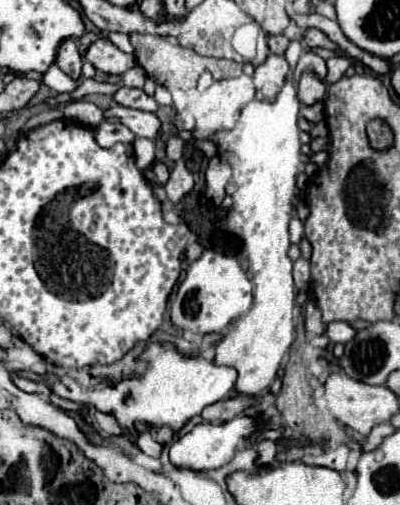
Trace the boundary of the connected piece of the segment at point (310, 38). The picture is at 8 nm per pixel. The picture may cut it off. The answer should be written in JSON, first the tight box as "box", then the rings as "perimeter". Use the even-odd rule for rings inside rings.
{"box":[304,29,342,53],"perimeter":[[[306,29],[304,31],[304,43],[310,47],[310,49],[316,49],[316,47],[322,47],[322,49],[330,49],[334,53],[342,53],[342,49],[328,39],[326,33],[322,33],[320,29]]]}

